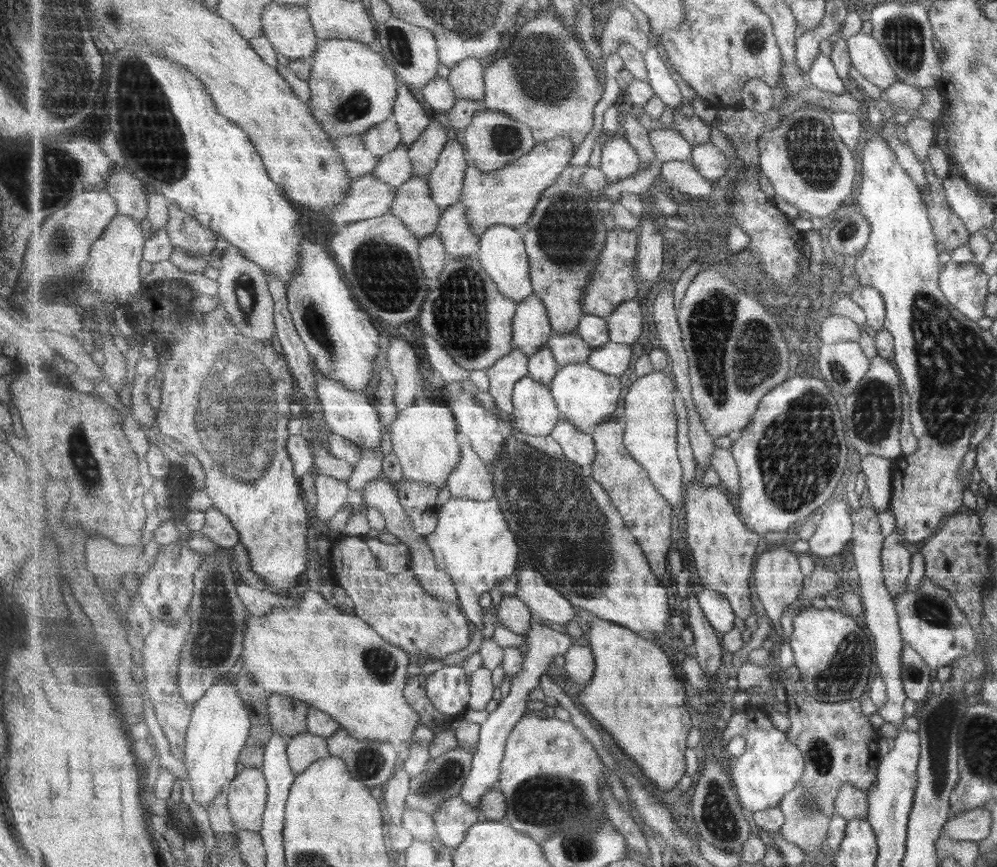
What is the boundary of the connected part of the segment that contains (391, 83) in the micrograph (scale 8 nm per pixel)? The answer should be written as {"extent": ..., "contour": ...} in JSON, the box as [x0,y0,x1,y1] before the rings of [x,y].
{"extent":[307,39,399,140],"contour":[[[352,39],[321,40],[311,61],[313,70],[307,82],[312,98],[307,106],[333,140],[343,135],[365,135],[373,126],[394,117],[399,80],[382,54],[373,52],[369,44]]]}

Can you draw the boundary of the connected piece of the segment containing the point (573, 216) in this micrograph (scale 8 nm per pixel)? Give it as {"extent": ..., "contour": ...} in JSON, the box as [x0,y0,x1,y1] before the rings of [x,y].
{"extent":[523,176,610,334],"contour":[[[565,176],[543,192],[539,204],[523,230],[531,265],[530,273],[534,294],[543,300],[555,332],[561,334],[578,332],[580,318],[585,315],[582,298],[584,298],[586,286],[592,278],[592,272],[600,264],[600,257],[603,255],[603,249],[608,241],[610,230],[603,224],[605,212],[599,210],[599,204],[597,204],[599,198],[597,193],[590,191],[583,183],[579,181],[573,183]]]}

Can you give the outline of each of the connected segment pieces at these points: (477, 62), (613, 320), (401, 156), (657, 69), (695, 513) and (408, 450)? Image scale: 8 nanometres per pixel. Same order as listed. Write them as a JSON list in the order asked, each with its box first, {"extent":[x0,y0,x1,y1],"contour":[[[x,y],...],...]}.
[{"extent":[447,57,486,101],"contour":[[[477,57],[458,62],[447,78],[458,99],[485,101],[486,82],[484,61]]]},{"extent":[607,299,643,344],"contour":[[[637,299],[622,302],[607,318],[610,340],[621,344],[635,344],[643,334],[643,310]]]},{"extent":[373,143,414,188],"contour":[[[405,143],[379,157],[379,160],[373,174],[385,184],[397,188],[409,182],[414,176],[412,158],[409,158],[409,149]]]},{"extent":[644,48,687,110],"contour":[[[649,48],[644,54],[644,60],[647,70],[647,78],[655,91],[655,94],[663,100],[663,103],[673,110],[679,109],[687,102],[675,82],[675,78],[671,76],[671,72],[667,70],[665,62],[661,60],[661,54],[657,48]]]},{"extent":[685,479,763,620],"contour":[[[694,479],[687,485],[685,512],[687,545],[692,552],[695,573],[703,589],[721,593],[731,604],[736,616],[745,620],[754,613],[751,598],[753,562],[763,536],[752,531],[740,518],[737,505],[719,484],[701,488]]]},{"extent":[389,399,464,490],"contour":[[[419,399],[419,401],[414,401],[405,408],[405,410],[398,412],[398,417],[389,425],[389,430],[392,434],[392,449],[402,466],[403,478],[427,485],[435,485],[439,490],[445,486],[447,487],[453,471],[461,463],[461,448],[464,444],[451,407],[446,403],[425,402],[425,400]]]}]

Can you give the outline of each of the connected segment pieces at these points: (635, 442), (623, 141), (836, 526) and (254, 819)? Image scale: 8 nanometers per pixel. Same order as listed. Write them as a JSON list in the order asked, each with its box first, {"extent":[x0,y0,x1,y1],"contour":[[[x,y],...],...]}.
[{"extent":[622,371,683,516],"contour":[[[653,371],[645,377],[638,377],[632,383],[625,395],[625,410],[622,422],[624,424],[624,444],[637,462],[648,471],[653,484],[668,498],[673,508],[673,514],[678,516],[680,507],[683,505],[683,466],[677,454],[677,412],[675,412],[675,380],[669,371]]]},{"extent":[600,136,641,183],"contour":[[[625,136],[611,138],[602,150],[600,169],[608,176],[610,182],[614,183],[640,172],[641,161],[640,154]]]},{"extent":[810,497,851,557],"contour":[[[843,497],[825,504],[825,508],[819,510],[821,520],[816,533],[810,540],[810,550],[819,557],[839,554],[839,550],[845,546],[845,542],[851,538],[851,520],[847,514],[847,502]]]},{"extent":[226,766,268,832],"contour":[[[245,766],[226,791],[235,826],[260,832],[268,804],[268,782],[264,770]]]}]

